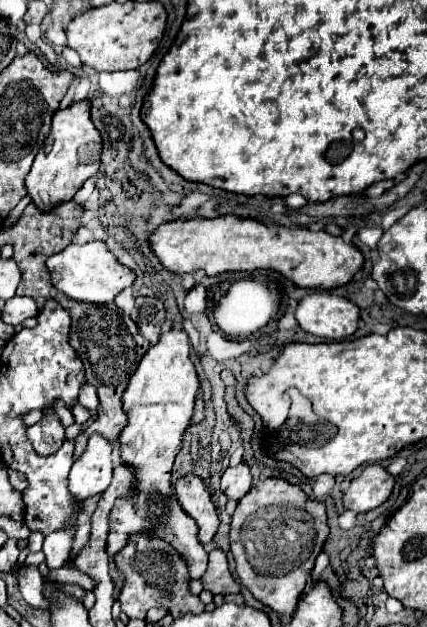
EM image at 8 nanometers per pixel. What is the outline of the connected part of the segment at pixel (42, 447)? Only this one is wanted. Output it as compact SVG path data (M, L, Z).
M52 407L42 409L42 413L44 413L44 417L36 425L26 427L26 435L32 441L34 451L38 455L52 455L64 443L64 427Z

